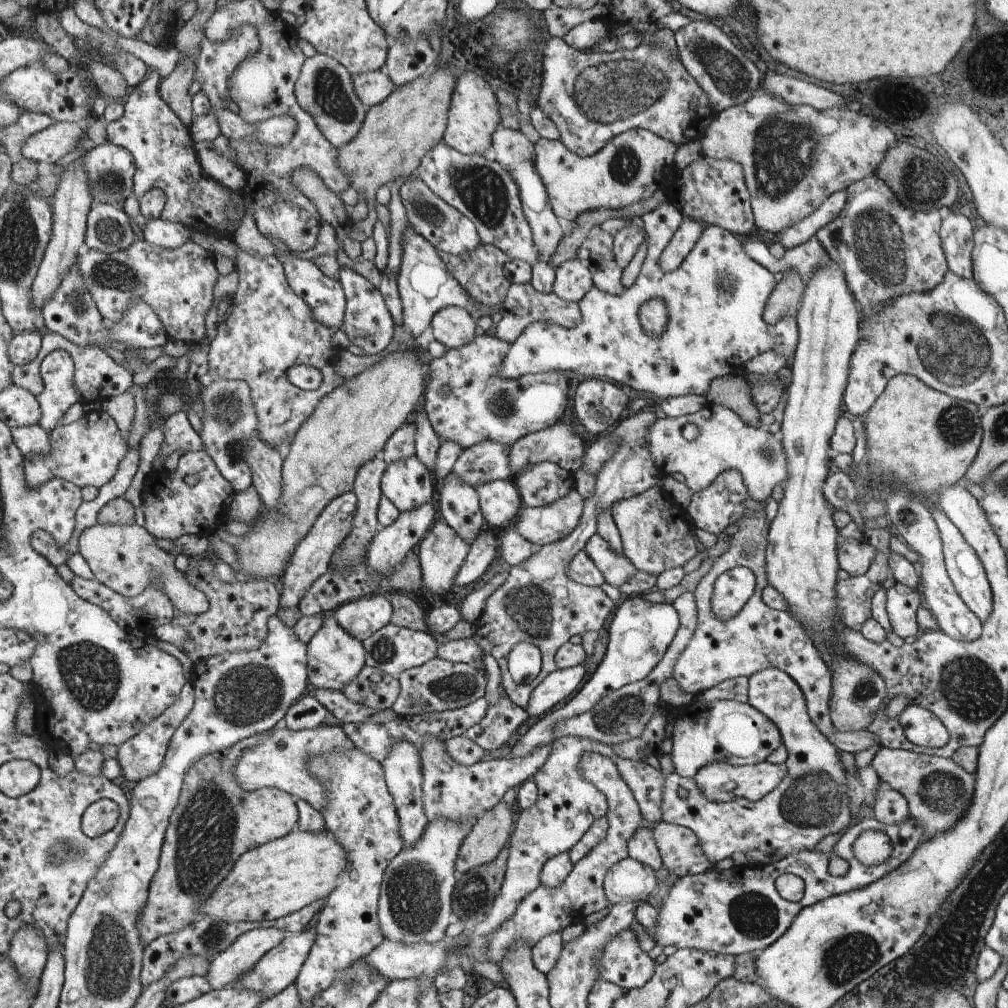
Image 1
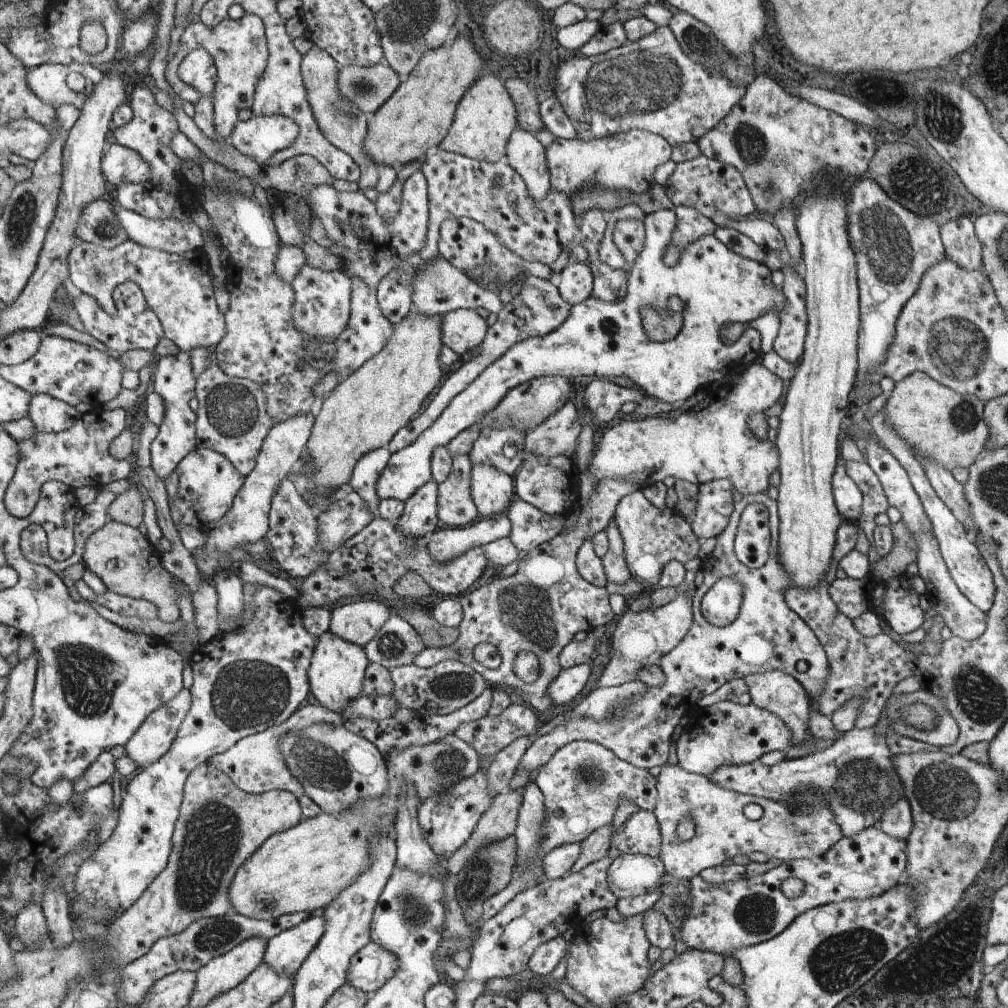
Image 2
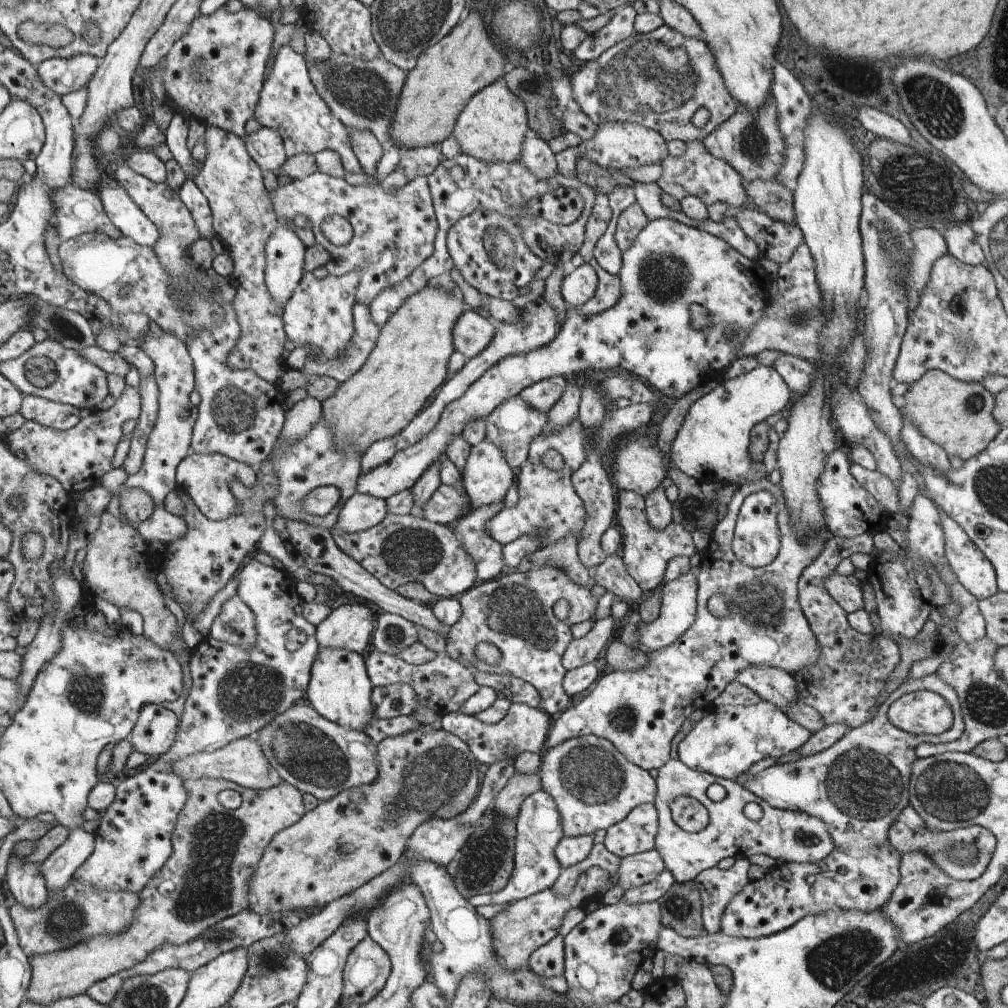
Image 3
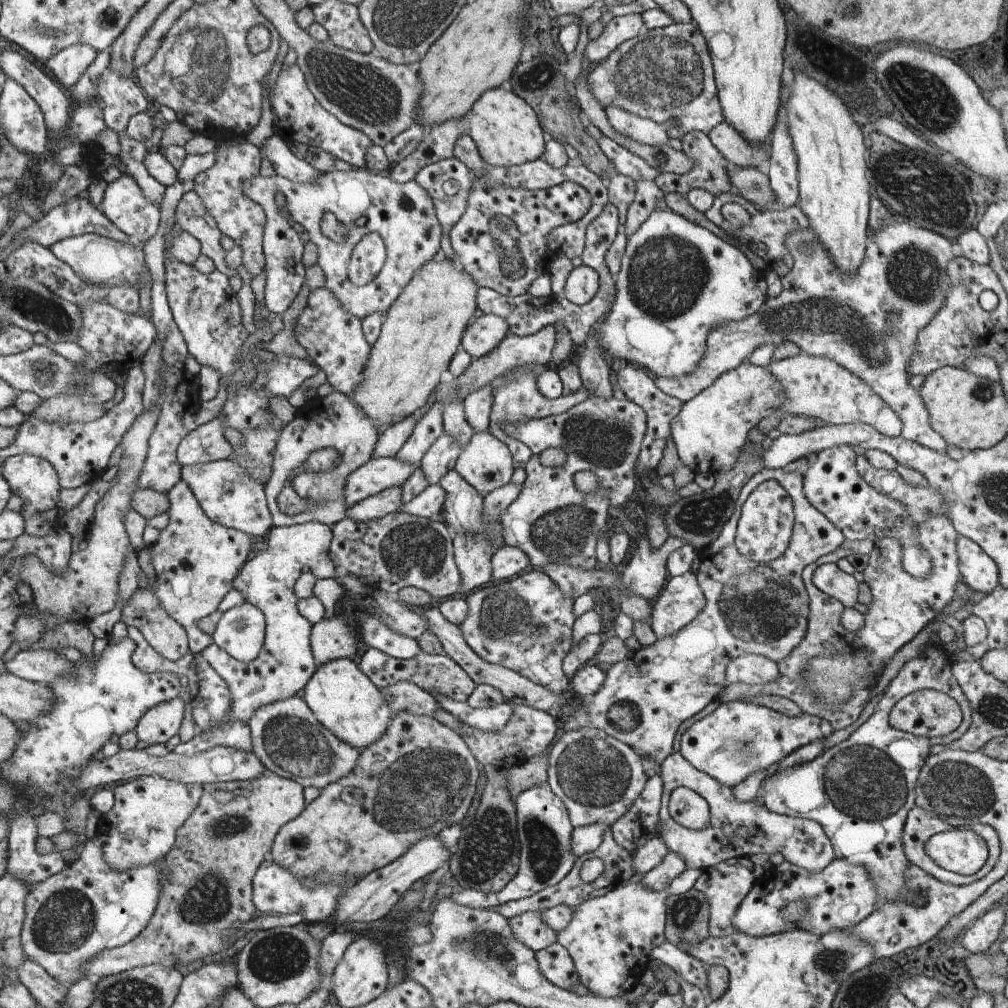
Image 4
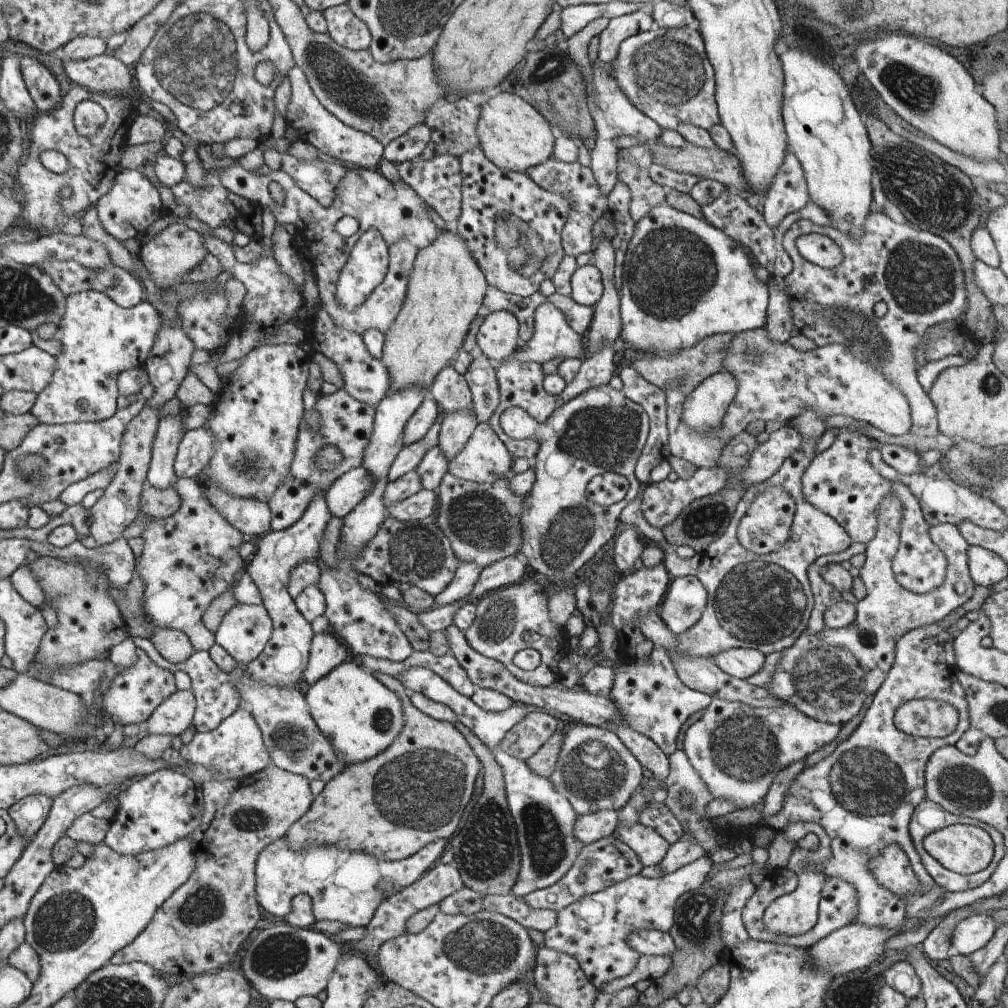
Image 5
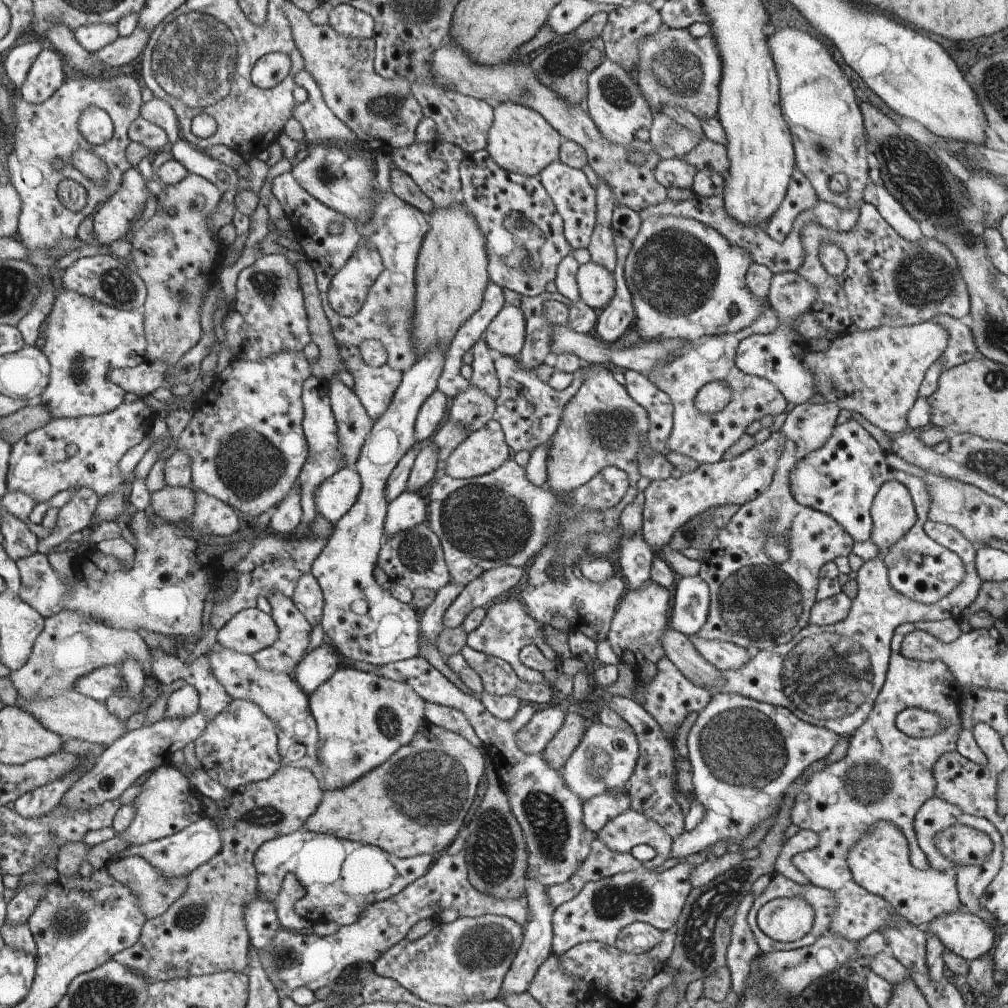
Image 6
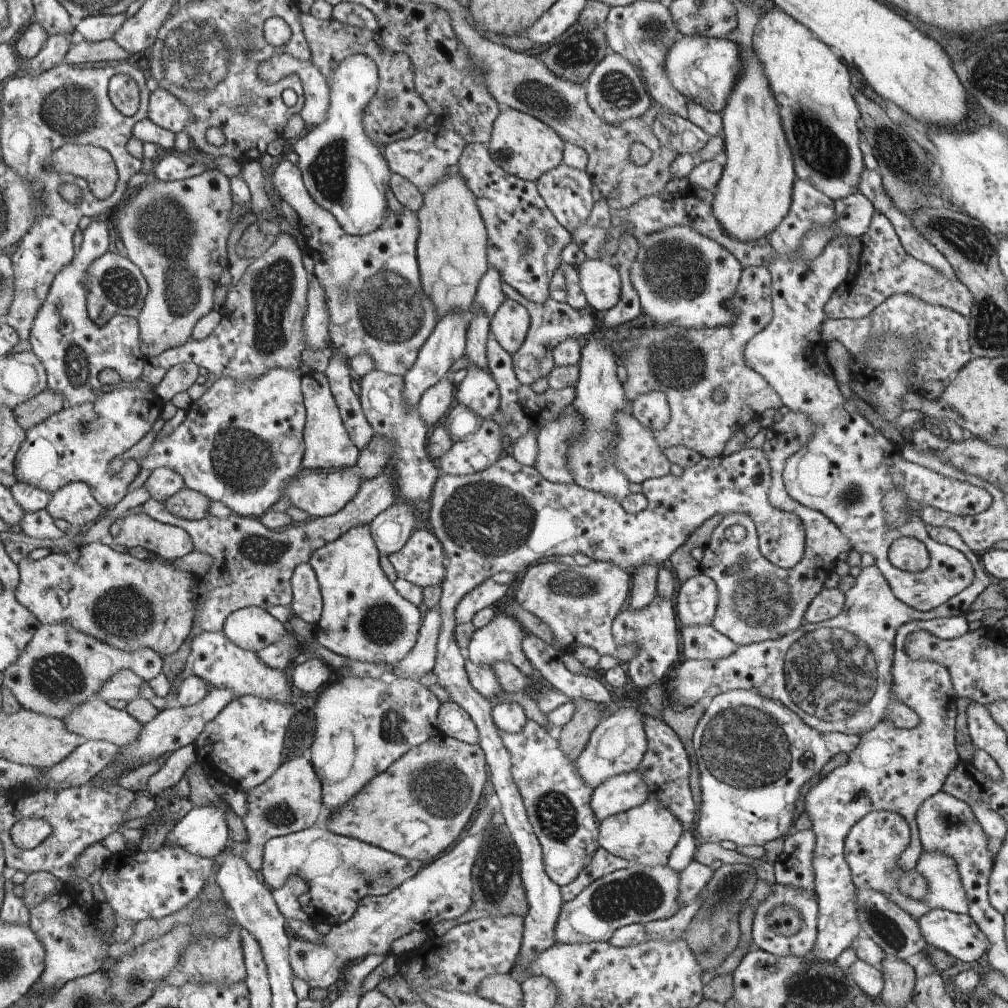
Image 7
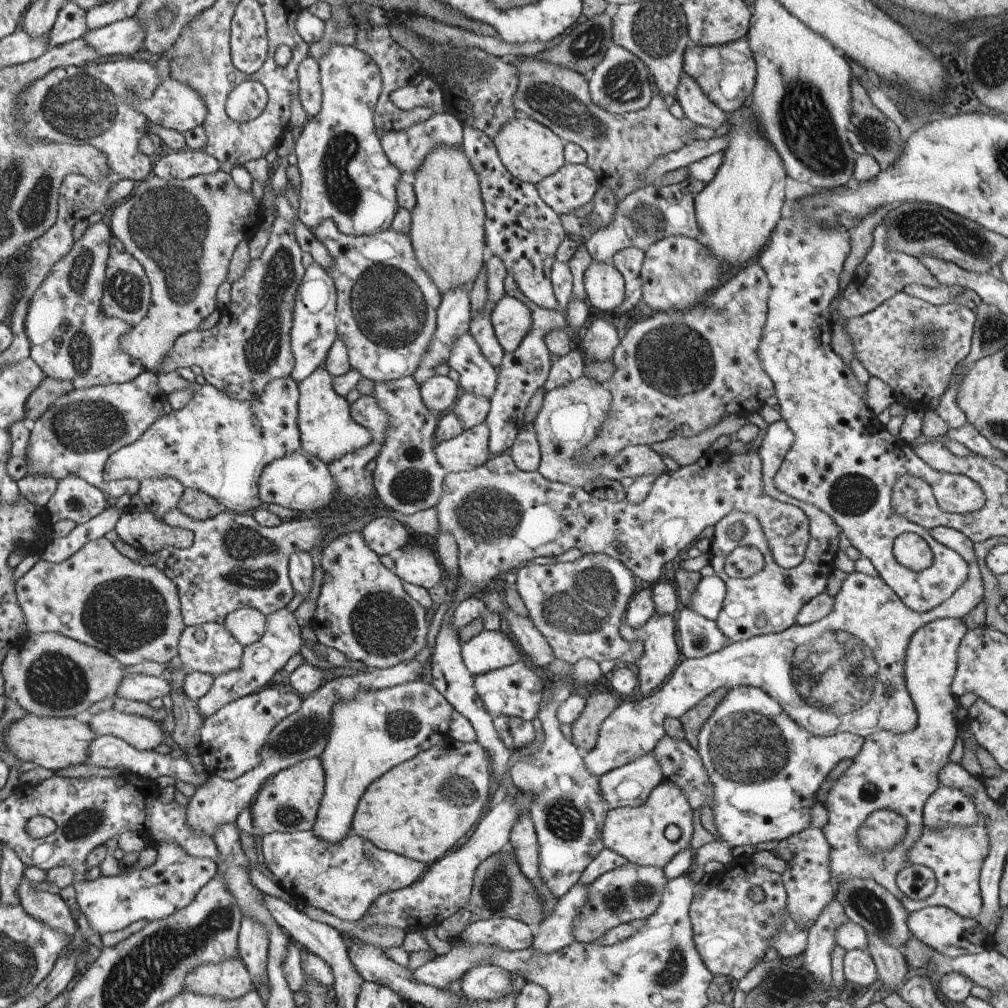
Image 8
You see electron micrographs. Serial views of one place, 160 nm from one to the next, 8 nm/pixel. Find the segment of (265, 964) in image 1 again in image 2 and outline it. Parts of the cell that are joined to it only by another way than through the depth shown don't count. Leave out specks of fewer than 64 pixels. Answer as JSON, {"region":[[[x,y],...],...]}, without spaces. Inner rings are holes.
{"region":[[[310,916],[268,940],[264,962],[284,975],[295,975],[325,932],[325,920]]]}

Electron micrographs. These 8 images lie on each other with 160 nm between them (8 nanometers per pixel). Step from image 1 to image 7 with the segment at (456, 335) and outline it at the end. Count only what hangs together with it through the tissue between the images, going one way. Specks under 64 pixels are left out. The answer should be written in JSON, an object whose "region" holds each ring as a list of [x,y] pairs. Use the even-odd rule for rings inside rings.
{"region":[[[506,298],[491,319],[489,333],[512,355],[518,353],[524,345],[531,324],[532,316],[529,311],[521,303]]]}

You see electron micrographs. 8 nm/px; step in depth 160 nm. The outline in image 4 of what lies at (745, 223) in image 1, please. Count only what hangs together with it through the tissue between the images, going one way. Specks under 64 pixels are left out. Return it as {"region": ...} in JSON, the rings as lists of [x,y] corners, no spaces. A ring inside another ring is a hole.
{"region":[[[690,131],[682,135],[682,152],[693,160],[693,167],[686,174],[658,173],[654,182],[666,193],[678,193],[685,197],[691,190],[707,190],[715,198],[722,193],[734,192],[730,177],[726,170],[728,160],[722,156],[721,152],[712,144],[707,134],[702,131]]]}

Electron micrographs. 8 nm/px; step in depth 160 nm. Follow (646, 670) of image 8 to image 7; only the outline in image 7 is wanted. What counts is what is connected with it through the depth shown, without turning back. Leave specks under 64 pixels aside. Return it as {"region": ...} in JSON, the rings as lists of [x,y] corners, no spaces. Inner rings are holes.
{"region":[[[657,596],[650,606],[640,611],[622,610],[621,614],[613,622],[613,635],[618,645],[638,644],[638,654],[628,663],[627,674],[631,682],[638,688],[648,688],[656,683],[656,680],[668,674],[668,670],[678,662],[680,650],[678,650],[678,622],[674,608],[670,604],[672,600]]]}

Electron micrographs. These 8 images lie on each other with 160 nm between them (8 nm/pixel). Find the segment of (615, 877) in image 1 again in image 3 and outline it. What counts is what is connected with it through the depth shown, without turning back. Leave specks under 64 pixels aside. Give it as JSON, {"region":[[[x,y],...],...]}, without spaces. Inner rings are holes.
{"region":[[[656,848],[649,852],[622,858],[622,860],[621,868],[618,869],[617,884],[625,891],[653,882],[654,878],[657,878],[662,870],[665,870],[661,852]]]}

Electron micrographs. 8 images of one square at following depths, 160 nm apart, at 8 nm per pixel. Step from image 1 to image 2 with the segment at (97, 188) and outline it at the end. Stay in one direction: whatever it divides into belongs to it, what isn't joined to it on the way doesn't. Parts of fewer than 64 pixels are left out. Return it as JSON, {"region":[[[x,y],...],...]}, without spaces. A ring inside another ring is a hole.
{"region":[[[118,143],[112,144],[106,150],[104,160],[101,162],[102,174],[113,190],[124,183],[148,181],[151,170],[138,151]]]}

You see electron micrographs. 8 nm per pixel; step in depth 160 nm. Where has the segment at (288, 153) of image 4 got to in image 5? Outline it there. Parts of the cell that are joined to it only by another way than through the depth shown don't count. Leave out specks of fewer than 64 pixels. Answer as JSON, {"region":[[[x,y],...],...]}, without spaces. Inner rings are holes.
{"region":[[[282,137],[279,140],[266,141],[266,147],[274,147],[281,153],[281,168],[292,176],[303,191],[313,195],[322,206],[329,207],[336,198],[336,190],[344,181],[348,170],[338,162],[325,162],[316,159],[313,161],[296,158],[292,153],[286,153],[291,147],[292,140]]]}

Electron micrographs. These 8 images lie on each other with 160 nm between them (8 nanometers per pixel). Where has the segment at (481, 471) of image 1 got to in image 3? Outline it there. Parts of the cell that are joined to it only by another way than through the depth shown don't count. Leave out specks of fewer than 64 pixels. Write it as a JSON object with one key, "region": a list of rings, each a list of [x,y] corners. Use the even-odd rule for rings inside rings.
{"region":[[[514,396],[509,401],[502,402],[497,409],[485,420],[486,442],[496,443],[505,451],[506,459],[510,467],[517,472],[526,463],[529,456],[529,443],[547,428],[547,412],[538,412],[532,408],[532,404],[524,400],[522,396]]]}

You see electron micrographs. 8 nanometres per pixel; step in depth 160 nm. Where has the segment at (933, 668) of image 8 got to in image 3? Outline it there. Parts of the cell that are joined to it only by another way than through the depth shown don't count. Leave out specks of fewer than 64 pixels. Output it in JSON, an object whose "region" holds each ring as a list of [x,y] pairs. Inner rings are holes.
{"region":[[[937,673],[928,674],[924,678],[906,678],[906,680],[894,691],[886,697],[884,702],[876,707],[875,715],[872,720],[862,724],[859,728],[854,728],[845,736],[842,736],[830,748],[805,756],[796,760],[796,762],[788,762],[787,764],[776,764],[772,767],[758,772],[754,776],[748,776],[748,780],[743,782],[738,780],[744,789],[752,792],[755,796],[762,798],[762,801],[768,802],[770,806],[786,811],[804,812],[811,817],[818,817],[826,826],[835,847],[844,852],[858,849],[868,848],[872,850],[874,847],[888,844],[888,831],[896,820],[897,816],[909,804],[909,774],[914,762],[917,758],[915,748],[922,743],[931,743],[932,745],[942,745],[955,741],[964,730],[965,724],[963,714],[961,713],[961,704],[956,691],[948,686]],[[916,691],[932,691],[942,695],[944,700],[953,709],[952,726],[939,735],[915,735],[903,731],[901,728],[894,726],[887,717],[889,706],[896,702],[900,697]]]}

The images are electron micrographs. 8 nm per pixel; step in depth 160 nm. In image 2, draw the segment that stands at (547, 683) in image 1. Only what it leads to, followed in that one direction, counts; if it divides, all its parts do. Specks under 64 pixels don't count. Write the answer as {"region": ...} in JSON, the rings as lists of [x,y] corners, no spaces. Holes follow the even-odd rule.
{"region":[[[590,663],[576,665],[567,669],[562,669],[558,678],[550,684],[548,688],[549,697],[556,706],[568,704],[576,699],[578,694],[584,690],[586,682],[590,680]]]}

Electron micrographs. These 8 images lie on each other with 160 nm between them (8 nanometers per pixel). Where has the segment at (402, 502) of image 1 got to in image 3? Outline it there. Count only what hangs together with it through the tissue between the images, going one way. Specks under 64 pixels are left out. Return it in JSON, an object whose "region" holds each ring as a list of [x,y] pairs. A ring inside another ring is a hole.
{"region":[[[674,218],[650,221],[649,225],[638,234],[634,245],[623,253],[620,268],[621,296],[616,305],[598,315],[580,314],[576,307],[567,310],[567,318],[561,324],[556,338],[548,346],[536,348],[528,354],[514,354],[505,357],[495,366],[478,378],[460,400],[446,406],[442,412],[438,426],[428,436],[422,438],[416,446],[399,450],[392,460],[364,472],[358,476],[356,490],[376,498],[387,499],[398,492],[411,490],[421,479],[422,474],[430,469],[446,453],[450,442],[476,418],[485,420],[502,402],[520,395],[522,390],[545,381],[554,376],[587,375],[599,370],[616,370],[622,368],[639,377],[650,386],[654,386],[669,400],[680,400],[684,394],[708,379],[720,380],[729,367],[738,359],[739,340],[728,340],[722,331],[724,326],[735,324],[742,333],[753,327],[764,314],[768,304],[770,281],[758,262],[745,258],[738,250],[734,250],[728,242],[708,232],[682,224]],[[690,304],[702,305],[710,313],[712,325],[706,330],[692,328]]]}

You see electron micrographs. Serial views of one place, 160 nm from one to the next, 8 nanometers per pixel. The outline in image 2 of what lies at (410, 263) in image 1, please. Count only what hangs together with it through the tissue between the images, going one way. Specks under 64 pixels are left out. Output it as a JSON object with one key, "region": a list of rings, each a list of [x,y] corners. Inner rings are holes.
{"region":[[[441,255],[433,264],[426,265],[414,278],[413,282],[413,309],[418,313],[430,315],[445,315],[447,312],[458,309],[484,308],[488,312],[498,314],[504,304],[499,300],[498,293],[487,291],[480,285],[477,285],[464,271],[458,270],[453,264],[447,261]]]}

